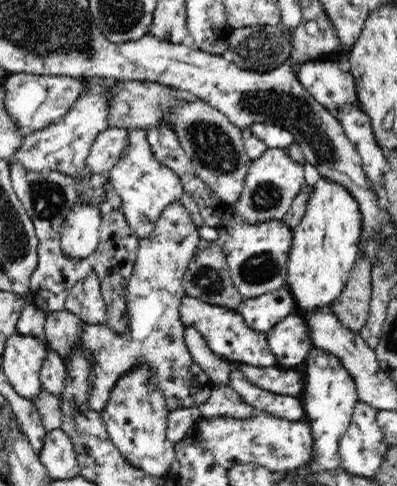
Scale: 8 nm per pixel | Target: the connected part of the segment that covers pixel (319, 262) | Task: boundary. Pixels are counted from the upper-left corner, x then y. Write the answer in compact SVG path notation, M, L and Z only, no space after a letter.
M322 176L311 189L304 218L300 225L293 229L293 243L286 265L288 271L286 286L296 300L297 313L300 315L308 310L332 306L335 299L344 291L351 275L351 269L355 261L360 258L359 244L363 229L360 209L356 198L344 186Z

